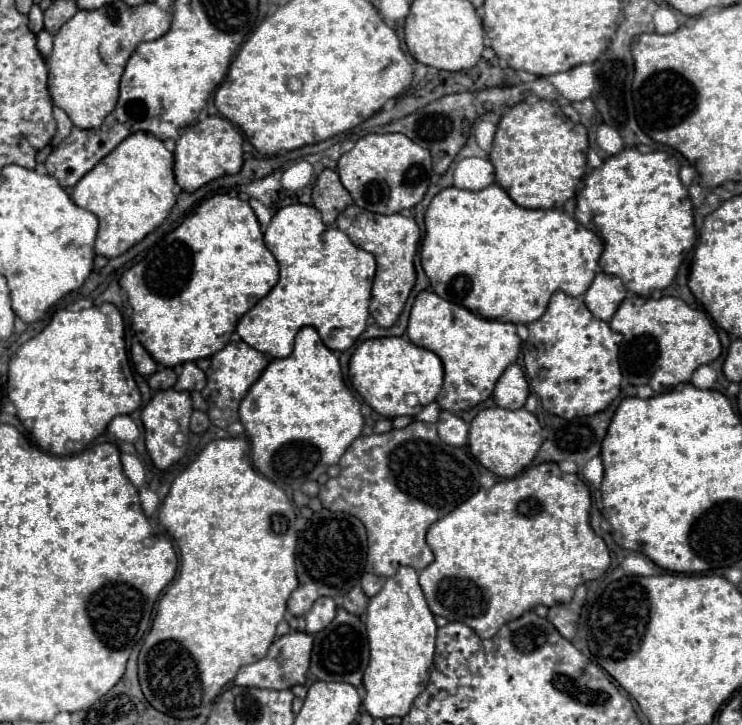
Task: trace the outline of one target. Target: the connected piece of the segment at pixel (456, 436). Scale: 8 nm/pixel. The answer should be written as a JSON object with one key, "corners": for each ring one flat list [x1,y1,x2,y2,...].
{"corners":[[441,411,441,417,437,421,437,431,439,431,439,437,443,441,447,441,447,445,459,447,459,445,467,443,469,427,461,417,457,417,451,411]]}

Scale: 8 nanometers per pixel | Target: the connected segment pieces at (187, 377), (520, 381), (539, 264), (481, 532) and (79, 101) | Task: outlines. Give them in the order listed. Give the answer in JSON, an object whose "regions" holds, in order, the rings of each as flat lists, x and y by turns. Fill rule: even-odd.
{"regions":[[[185,363,183,371,175,383,179,391,201,391,205,387,205,373,195,363]],[[509,365,497,379,493,399,503,409,521,409,529,395,529,383,519,365]],[[489,185,481,191,465,191,447,187,439,191,425,213,425,237,421,243,421,265,431,281,435,293,451,303,497,321,509,323,533,323,537,321,555,291,563,291,571,297,581,297,595,273,603,253,603,241,593,231,579,225,562,209,525,209,511,201,511,197,499,187]],[[541,463,513,479,502,479,489,489,479,489,427,531,427,543,435,561,421,571,419,583,429,609,433,615,443,615,447,621,461,621,475,629,479,637,489,639,501,625,537,605,553,607,557,603,569,603,577,585,595,581,609,569,607,545,589,525,590,509,589,487,577,475,563,473,557,463]],[[123,1,109,3,105,7,87,11,79,9,55,35,53,39,53,51,47,59,49,67,49,93,53,103,63,109,73,125,81,129,93,129,103,123,103,119,113,111,119,95,119,79,125,69,125,63,129,55,135,51,135,47,143,41,153,41,159,39,161,35,167,33,171,25,171,13,159,9,153,1,147,1,137,7,127,7]]]}

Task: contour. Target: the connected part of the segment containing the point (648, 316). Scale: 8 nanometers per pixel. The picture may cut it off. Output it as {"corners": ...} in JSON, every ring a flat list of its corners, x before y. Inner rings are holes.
{"corners":[[627,297,609,325,623,335,619,349,623,377,633,385,649,385,655,391,687,383,699,365,711,363,721,355,721,343,707,313,691,309,677,297]]}

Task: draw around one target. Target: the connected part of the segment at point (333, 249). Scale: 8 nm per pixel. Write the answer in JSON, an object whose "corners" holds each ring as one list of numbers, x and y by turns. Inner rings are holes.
{"corners":[[301,203,275,213,265,231,265,245,279,263,279,283,241,317,239,337,253,349,279,359,291,355,297,331,311,325,331,351,349,349,367,327,375,257,353,245,343,231,325,225,315,207]]}

